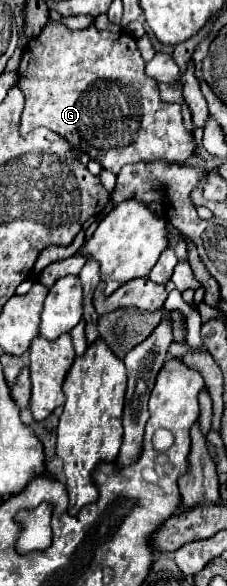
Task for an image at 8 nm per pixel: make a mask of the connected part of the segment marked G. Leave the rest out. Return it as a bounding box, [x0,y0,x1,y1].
[17,20,195,172]

